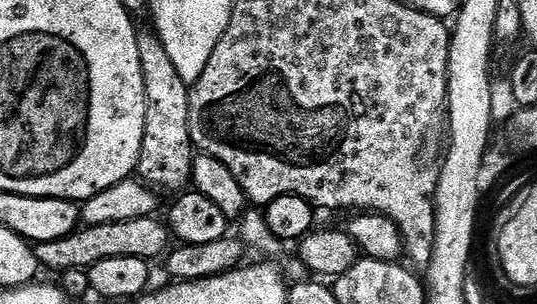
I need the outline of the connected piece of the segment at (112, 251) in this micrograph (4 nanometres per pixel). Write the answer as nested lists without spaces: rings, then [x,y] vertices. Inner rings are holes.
[[[139,217],[122,224],[86,227],[57,241],[38,244],[35,251],[46,269],[77,267],[88,270],[93,264],[105,259],[141,259],[149,262],[152,261],[152,256],[159,255],[168,246],[169,240],[171,241],[170,229],[162,221],[161,224],[157,218]]]

